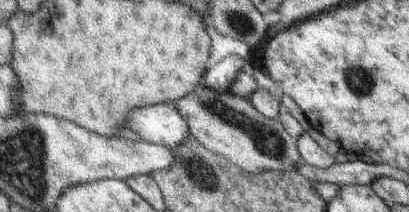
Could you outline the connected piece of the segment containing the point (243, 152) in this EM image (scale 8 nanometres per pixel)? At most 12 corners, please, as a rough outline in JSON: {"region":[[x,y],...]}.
{"region":[[203,80],[174,102],[190,136],[249,173],[296,171],[298,144]]}

